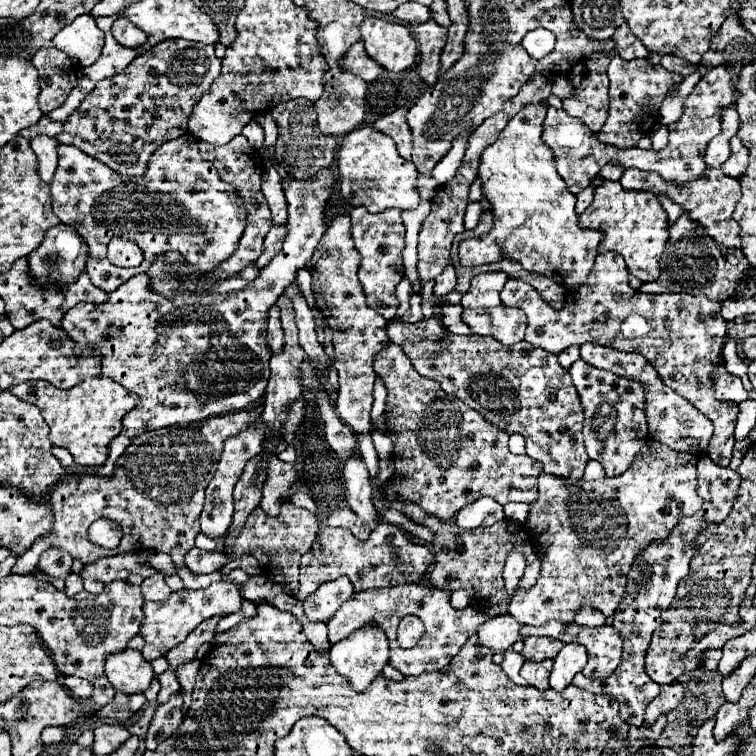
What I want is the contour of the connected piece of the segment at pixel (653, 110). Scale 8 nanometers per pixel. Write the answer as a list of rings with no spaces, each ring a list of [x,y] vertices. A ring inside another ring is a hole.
[[[615,56],[609,64],[609,116],[597,132],[599,142],[611,144],[615,148],[627,150],[637,146],[641,136],[651,134],[653,126],[659,122],[659,108],[663,98],[677,88],[677,82],[683,80],[683,76],[673,74],[665,70],[661,64],[651,64],[649,60],[631,60],[625,62],[619,56]]]

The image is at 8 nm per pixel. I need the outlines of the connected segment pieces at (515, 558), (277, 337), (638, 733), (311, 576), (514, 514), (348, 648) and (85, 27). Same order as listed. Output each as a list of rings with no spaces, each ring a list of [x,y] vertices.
[[[511,552],[511,554],[507,556],[503,570],[503,579],[505,588],[507,592],[509,592],[509,594],[507,594],[509,598],[511,598],[513,592],[517,590],[519,580],[521,580],[521,576],[523,576],[523,572],[525,572],[525,566],[527,566],[527,562],[525,562],[525,556],[523,556],[523,554]]]
[[[273,306],[269,312],[269,326],[267,326],[267,346],[271,352],[281,352],[283,350],[283,330],[281,330],[281,320],[279,320],[279,308]]]
[[[663,716],[663,718],[659,718],[651,728],[645,728],[645,726],[641,726],[641,728],[631,728],[631,730],[629,730],[629,740],[643,738],[643,740],[647,740],[647,746],[653,746],[655,740],[661,736],[665,724],[667,724],[667,718]]]
[[[379,522],[367,542],[357,540],[345,528],[327,526],[323,530],[319,530],[319,534],[313,542],[313,548],[301,558],[299,590],[295,592],[295,598],[303,602],[321,584],[337,580],[339,576],[347,576],[353,582],[355,592],[421,582],[427,576],[427,572],[431,570],[431,564],[433,564],[431,550],[427,546],[413,544],[411,538],[399,526]]]
[[[509,502],[503,506],[505,518],[519,524],[525,523],[525,518],[529,514],[530,505],[526,503]]]
[[[377,626],[361,628],[357,632],[353,632],[349,638],[333,644],[331,652],[329,652],[329,660],[335,666],[335,670],[341,672],[341,676],[345,676],[349,680],[349,684],[355,688],[355,692],[365,692],[369,688],[369,684],[375,680],[375,676],[379,676],[383,672],[385,664],[389,662],[387,636]]]
[[[79,16],[67,28],[55,34],[53,46],[67,52],[77,66],[91,66],[103,48],[103,32],[97,28],[93,16]]]

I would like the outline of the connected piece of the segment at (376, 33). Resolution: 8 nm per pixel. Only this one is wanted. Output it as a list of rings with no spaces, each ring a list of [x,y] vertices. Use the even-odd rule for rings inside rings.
[[[365,18],[361,34],[369,58],[385,70],[403,72],[415,64],[417,44],[407,26],[381,18]]]

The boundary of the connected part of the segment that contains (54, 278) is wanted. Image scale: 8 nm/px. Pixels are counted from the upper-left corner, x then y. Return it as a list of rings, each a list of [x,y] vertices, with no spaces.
[[[57,224],[55,228],[47,230],[43,244],[35,252],[31,252],[31,256],[27,256],[27,262],[29,262],[31,278],[43,290],[47,290],[49,286],[55,286],[55,284],[73,284],[79,278],[79,274],[85,272],[87,244],[75,232],[75,228],[71,228],[67,224]]]

